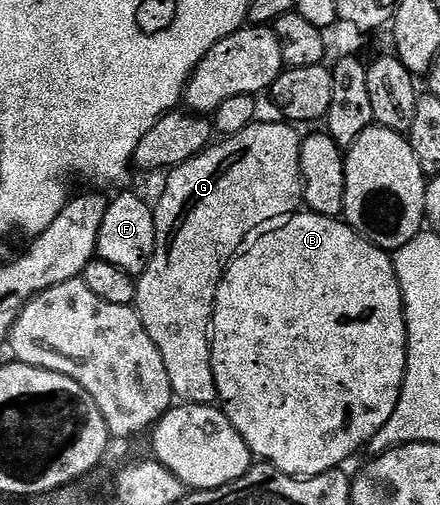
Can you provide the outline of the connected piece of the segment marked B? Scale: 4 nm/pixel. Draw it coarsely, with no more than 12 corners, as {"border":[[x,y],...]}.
{"border":[[295,212],[222,273],[220,408],[294,478],[388,424],[393,257]]}

